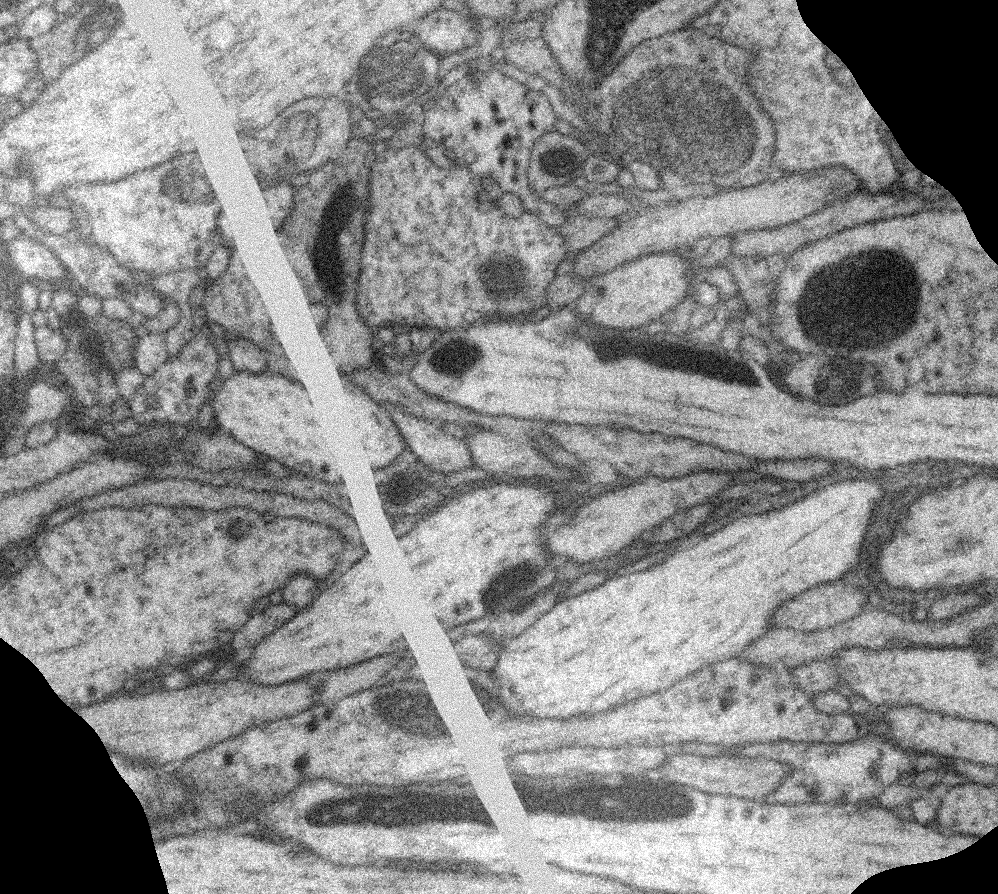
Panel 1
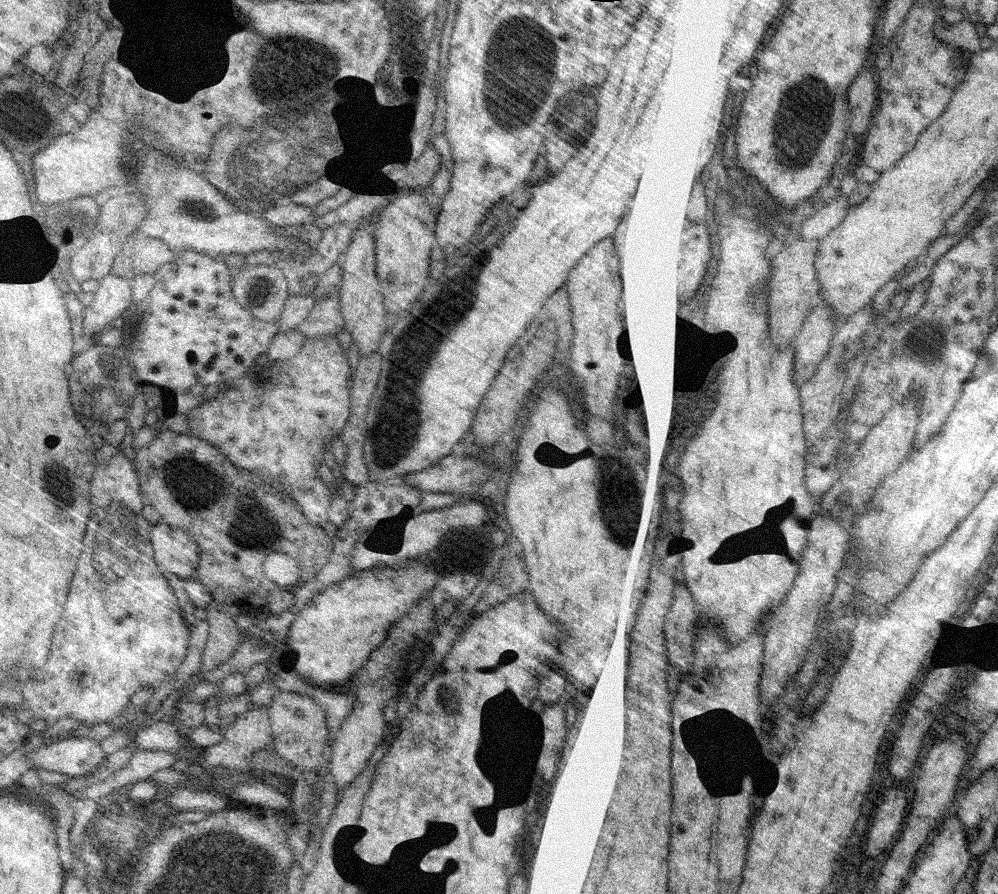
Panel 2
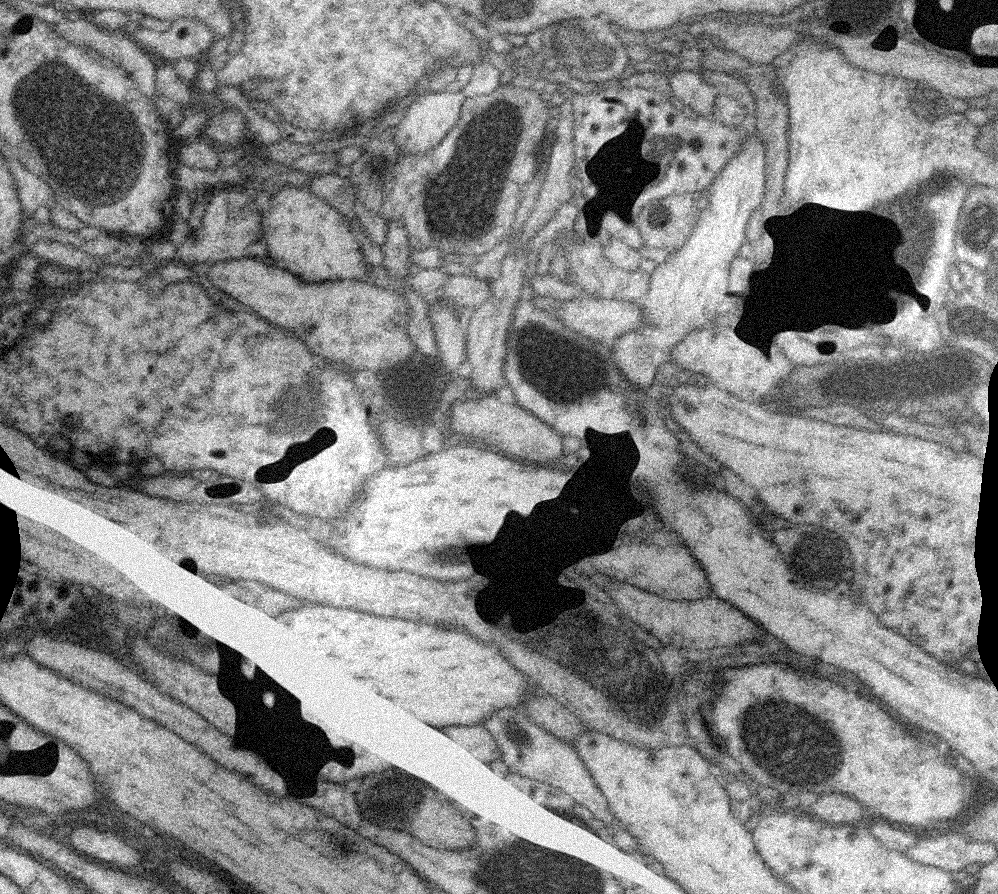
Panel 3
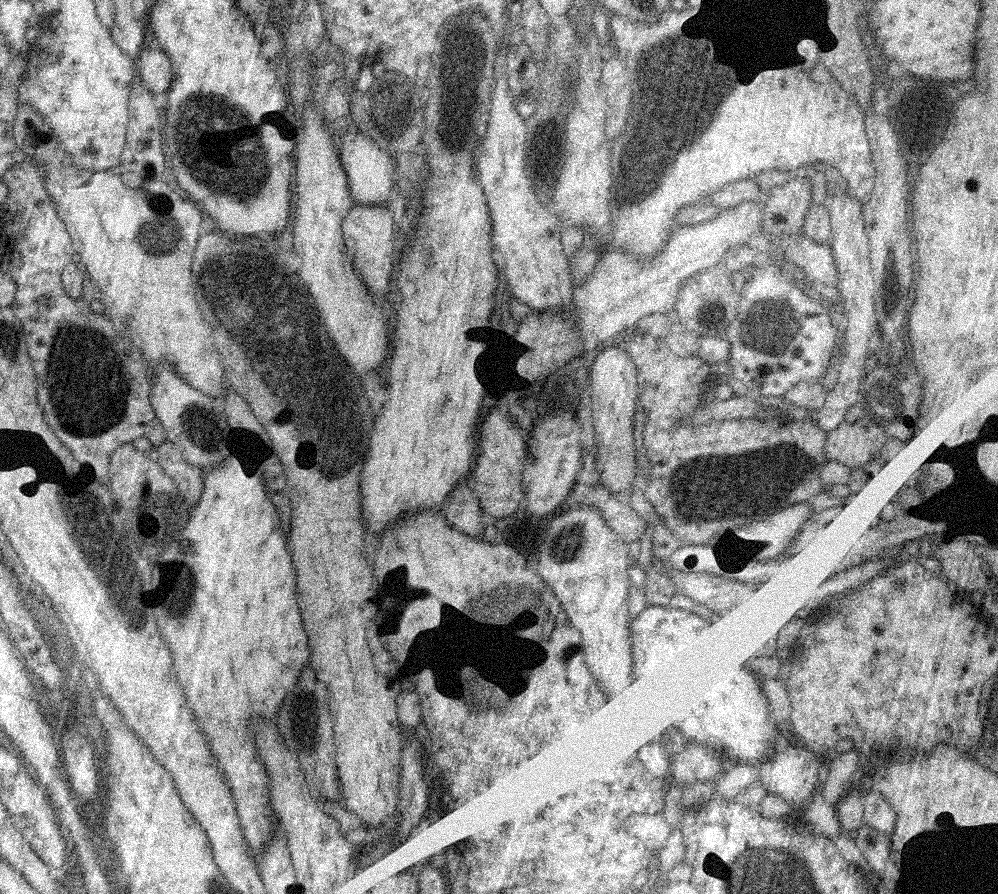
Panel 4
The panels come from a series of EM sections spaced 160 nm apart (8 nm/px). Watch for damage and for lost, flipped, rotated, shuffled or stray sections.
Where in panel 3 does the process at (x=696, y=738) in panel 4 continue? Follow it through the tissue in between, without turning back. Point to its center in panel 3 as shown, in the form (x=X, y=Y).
(x=303, y=234)

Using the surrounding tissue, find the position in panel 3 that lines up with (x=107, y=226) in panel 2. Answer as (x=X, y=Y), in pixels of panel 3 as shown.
(x=751, y=68)

